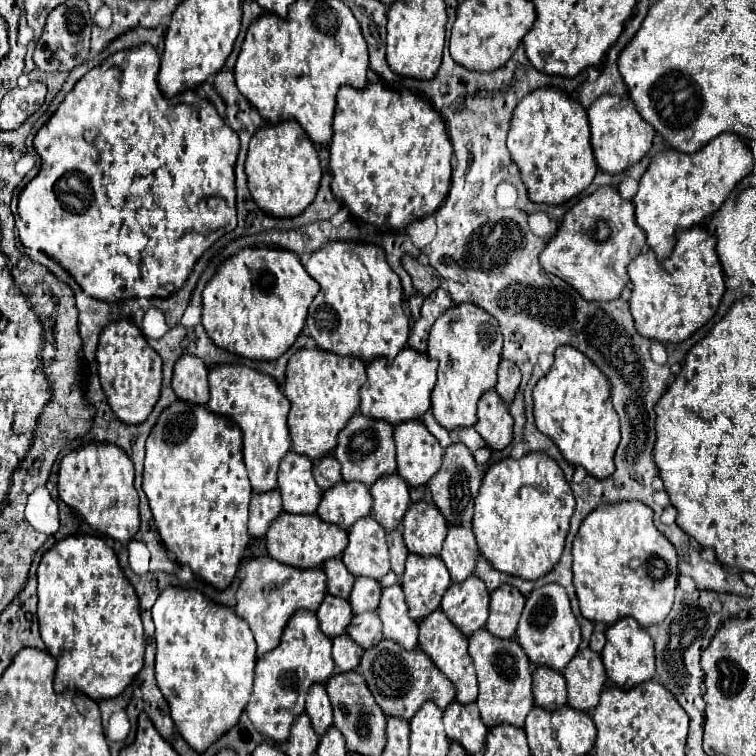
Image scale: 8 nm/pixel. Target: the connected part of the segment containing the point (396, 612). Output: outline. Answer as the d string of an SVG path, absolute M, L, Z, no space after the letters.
M399 583L383 589L379 617L383 621L383 637L399 643L403 649L411 651L417 647L417 623L409 617L405 595Z

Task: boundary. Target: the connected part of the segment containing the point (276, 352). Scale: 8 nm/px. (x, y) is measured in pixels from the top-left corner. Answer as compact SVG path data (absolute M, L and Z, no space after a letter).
M249 247L229 257L203 291L203 327L211 341L231 353L253 361L273 361L281 357L297 339L305 325L307 309L317 295L317 281L303 269L299 257L285 249Z

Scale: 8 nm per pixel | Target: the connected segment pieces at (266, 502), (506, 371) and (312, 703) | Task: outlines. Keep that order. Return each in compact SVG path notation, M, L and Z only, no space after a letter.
M279 491L259 493L251 497L249 507L249 533L251 537L265 537L269 525L283 513Z
M501 359L501 365L499 365L499 381L497 381L497 385L495 385L495 391L499 393L499 397L501 397L507 405L515 399L515 393L517 393L517 389L519 389L519 383L521 383L519 367L517 367L513 361Z
M313 685L313 689L309 689L305 713L311 719L311 727L315 729L319 737L331 727L333 711L331 711L331 703L323 685Z

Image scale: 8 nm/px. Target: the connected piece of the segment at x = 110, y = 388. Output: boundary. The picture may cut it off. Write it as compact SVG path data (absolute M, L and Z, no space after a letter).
M129 321L109 323L99 337L97 363L101 387L113 413L123 423L143 423L161 395L161 357L147 345L139 327Z

